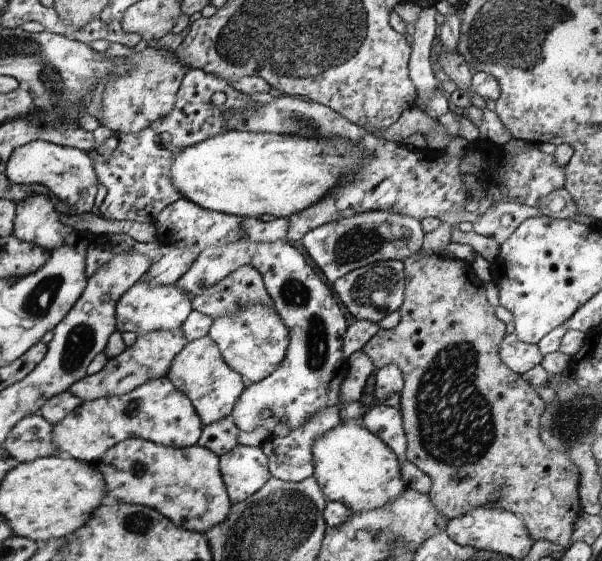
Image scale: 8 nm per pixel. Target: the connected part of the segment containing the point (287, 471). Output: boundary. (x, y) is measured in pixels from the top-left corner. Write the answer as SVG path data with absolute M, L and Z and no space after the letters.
M322 408L318 410L314 416L310 416L310 420L306 420L306 424L290 430L290 434L284 438L271 435L265 439L262 448L265 450L266 456L269 457L270 472L276 478L284 481L300 482L305 478L313 476L313 456L312 445L318 436L322 436L324 432L330 432L332 428L336 428L340 423L340 414L338 408Z

